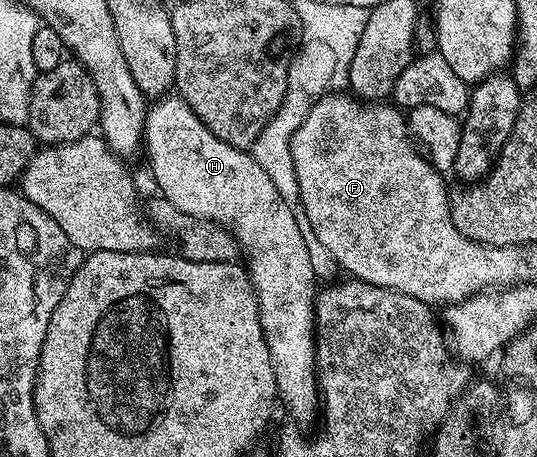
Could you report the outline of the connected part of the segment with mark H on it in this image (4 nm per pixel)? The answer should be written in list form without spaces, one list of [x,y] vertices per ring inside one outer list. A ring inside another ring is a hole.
[[[161,97],[156,101],[150,102],[145,112],[143,155],[149,158],[149,171],[153,174],[153,179],[157,182],[158,189],[161,190],[158,191],[160,198],[171,201],[171,205],[175,205],[175,209],[179,209],[184,215],[207,219],[209,222],[215,223],[217,226],[227,229],[233,234],[233,239],[237,242],[240,254],[247,264],[249,279],[253,283],[253,292],[257,294],[261,328],[263,329],[265,344],[271,353],[271,365],[275,369],[275,385],[277,386],[277,394],[280,402],[282,404],[285,402],[286,409],[289,410],[295,418],[302,419],[303,422],[309,423],[316,415],[317,418],[319,415],[317,341],[315,338],[315,300],[319,290],[319,277],[313,272],[311,253],[307,253],[307,241],[303,241],[303,233],[299,233],[299,225],[295,225],[295,213],[291,213],[291,209],[287,209],[287,201],[283,201],[283,197],[279,197],[279,189],[275,189],[275,185],[271,182],[271,177],[267,177],[267,172],[253,160],[252,154],[250,154],[248,150],[227,145],[227,141],[219,141],[219,137],[215,137],[215,133],[211,133],[207,129],[207,125],[203,125],[203,121],[199,121],[199,117],[195,117],[195,113],[186,105],[184,99],[180,97],[169,98],[170,97]]]

